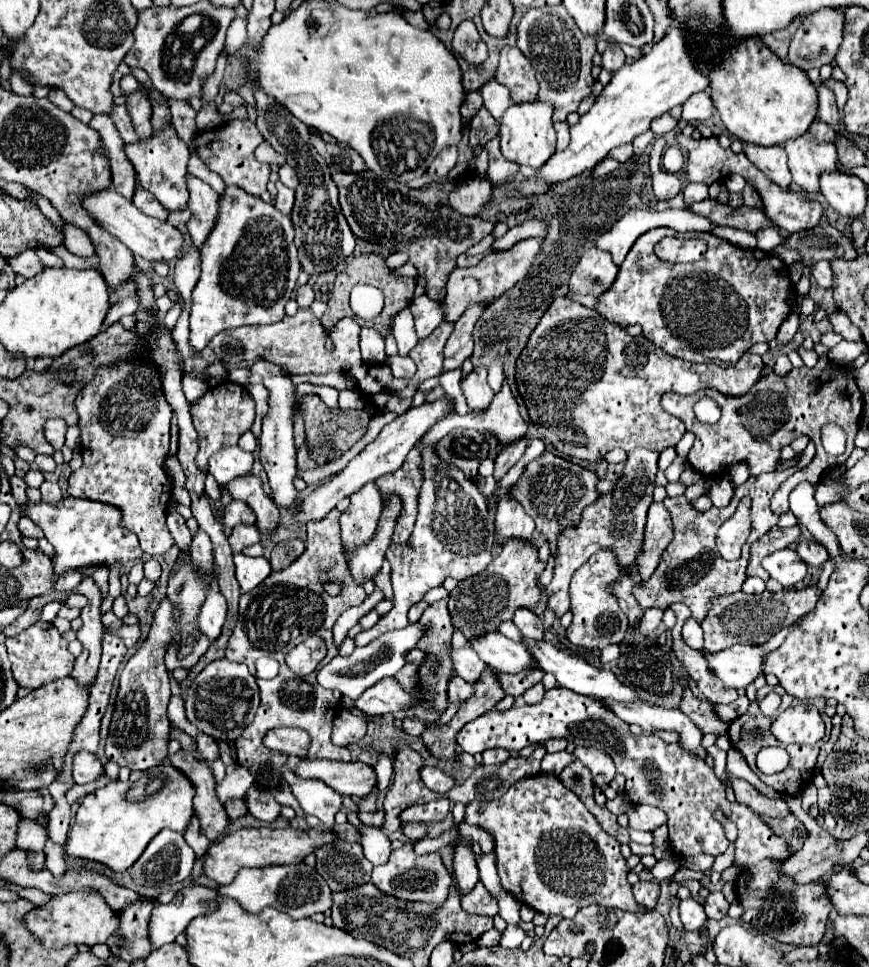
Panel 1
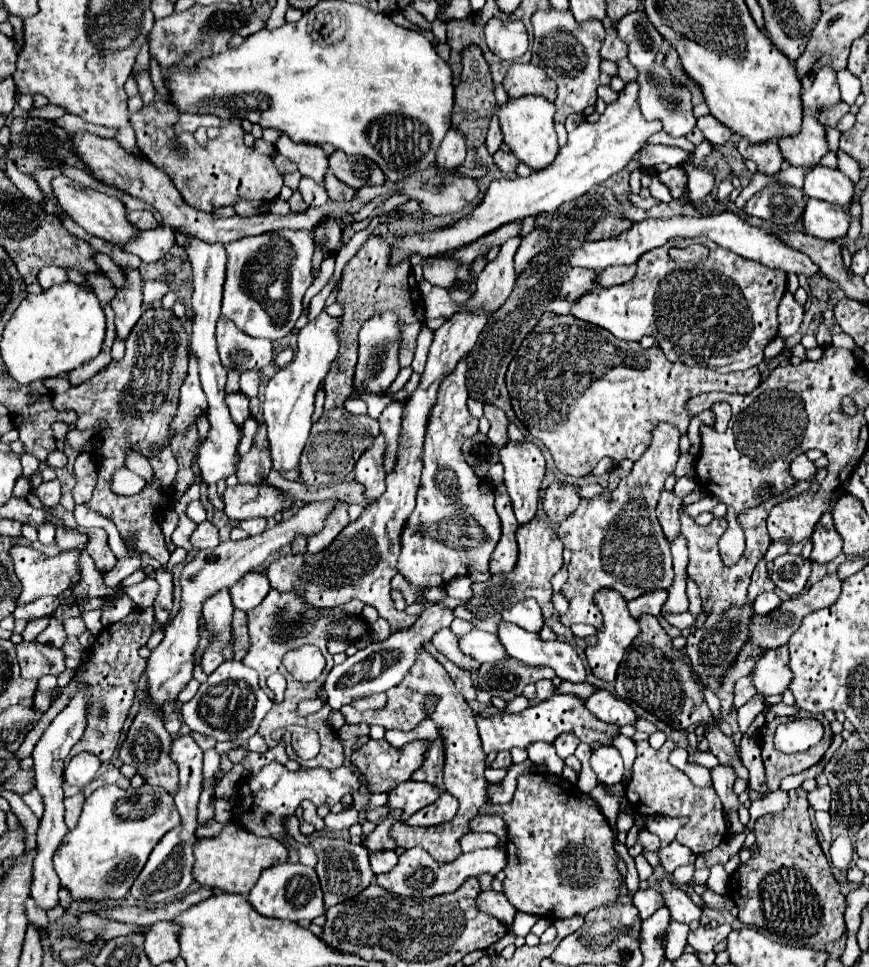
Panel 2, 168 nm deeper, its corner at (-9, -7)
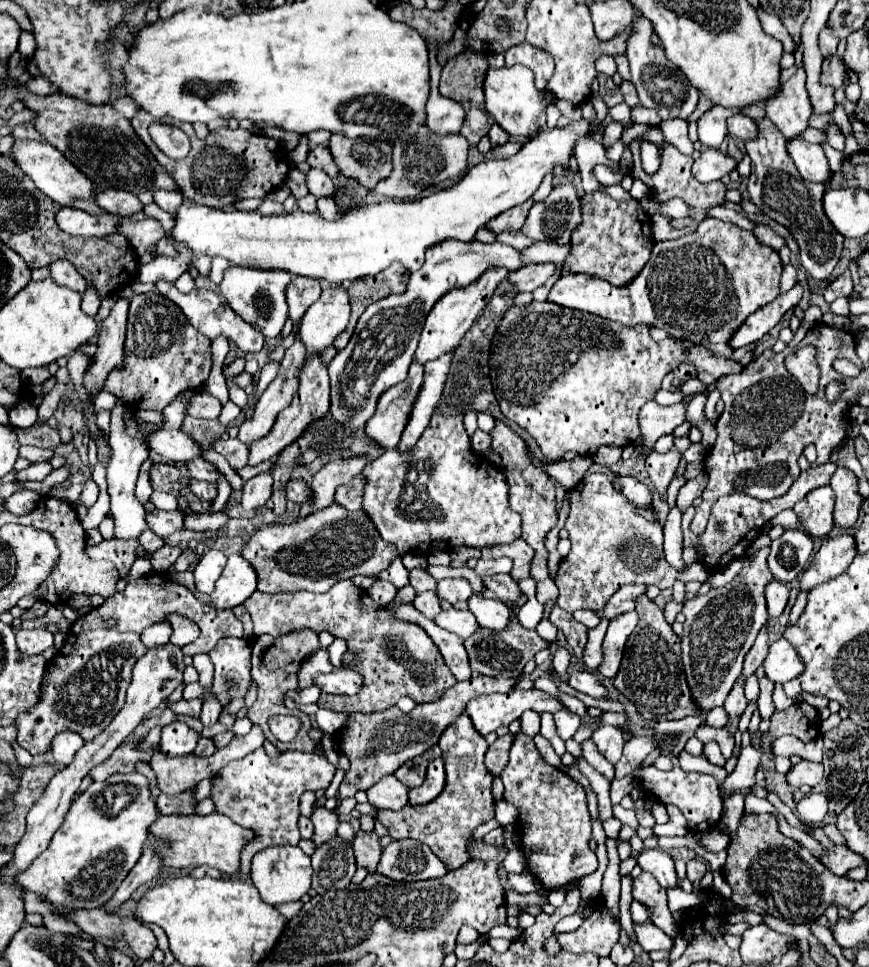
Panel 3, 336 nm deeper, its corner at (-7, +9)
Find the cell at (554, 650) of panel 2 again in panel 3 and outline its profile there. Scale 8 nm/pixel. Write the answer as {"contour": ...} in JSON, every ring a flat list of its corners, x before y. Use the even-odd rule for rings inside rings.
{"contour":[[472,594,468,598,468,610,476,616,482,628,504,630,510,622,510,608,500,600,488,600,482,594]]}

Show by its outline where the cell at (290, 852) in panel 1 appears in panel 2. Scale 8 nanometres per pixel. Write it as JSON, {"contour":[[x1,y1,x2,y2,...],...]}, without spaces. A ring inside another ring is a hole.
{"contour":[[226,824,226,828,216,838,198,840,194,846,194,856,196,856,196,862,194,862,192,874,196,882,214,890,234,892,242,896,246,896,250,888,258,882,258,876,262,874,262,870,280,862,288,862,286,846,280,840,254,836,252,832,234,824]]}

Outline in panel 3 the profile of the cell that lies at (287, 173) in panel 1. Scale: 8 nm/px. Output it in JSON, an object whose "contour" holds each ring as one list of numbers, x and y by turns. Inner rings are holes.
{"contour":[[312,168,312,170,308,172,306,182,308,182,310,194,314,194,316,198,320,198,320,196,326,198,326,196,332,196,332,194,336,192,334,180,332,180,324,170,318,170,318,168]]}

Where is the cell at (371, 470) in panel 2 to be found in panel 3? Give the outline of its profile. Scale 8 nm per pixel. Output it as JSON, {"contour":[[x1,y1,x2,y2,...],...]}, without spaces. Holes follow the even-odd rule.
{"contour":[[412,364,404,382,388,388,380,398,374,416,364,426,364,434,374,438,378,444,386,448,396,448,400,436,404,432,404,424,408,424,408,412,412,410,412,400,416,400,416,392,420,392,422,384,422,366]]}

